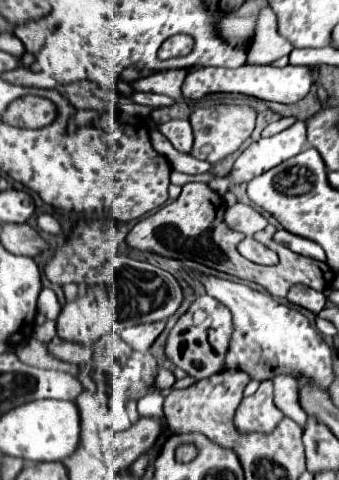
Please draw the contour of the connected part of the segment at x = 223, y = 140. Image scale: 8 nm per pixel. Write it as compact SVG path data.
M215 105L207 109L195 109L191 115L191 125L195 127L195 157L201 161L217 163L227 155L235 153L245 139L253 133L255 111L245 105Z

